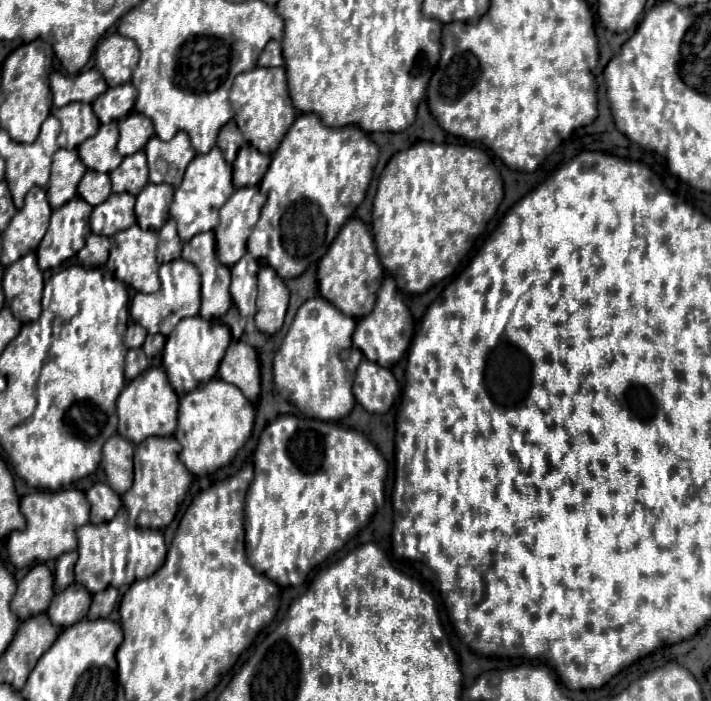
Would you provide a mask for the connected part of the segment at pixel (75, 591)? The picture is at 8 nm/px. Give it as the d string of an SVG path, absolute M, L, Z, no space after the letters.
M74 583L68 589L54 595L48 607L48 617L52 617L52 623L56 627L70 627L86 617L90 609L90 599L92 595L88 593L88 589Z

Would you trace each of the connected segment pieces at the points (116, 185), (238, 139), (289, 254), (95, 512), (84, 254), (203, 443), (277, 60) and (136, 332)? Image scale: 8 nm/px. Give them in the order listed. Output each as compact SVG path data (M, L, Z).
M144 151L124 157L118 169L110 173L114 193L132 193L138 195L140 189L148 183L148 167Z
M234 119L228 121L228 123L220 129L220 133L218 133L218 147L220 147L222 155L224 155L224 159L226 159L228 163L232 163L234 157L236 157L236 153L238 153L240 149L240 145L243 144L244 138L242 133L240 133L240 129L238 129L238 125L236 125L236 121L234 121Z
M314 113L298 115L292 123L292 129L288 129L284 141L272 155L268 173L260 183L260 189L268 193L268 201L264 203L260 221L256 223L248 239L248 253L258 261L266 261L268 265L272 265L276 273L280 273L280 277L296 277L304 273L308 265L318 263L318 259L326 253L324 247L334 241L340 227L364 201L376 161L378 147L368 139L362 129L354 125L332 129L326 127Z
M96 483L86 491L86 497L92 505L90 523L104 523L114 519L116 511L120 509L120 495L108 483Z
M90 233L86 245L77 253L77 258L86 268L99 267L106 263L108 251L110 251L110 239L104 235Z
M214 377L204 385L198 385L194 391L186 393L179 402L178 424L174 434L182 446L180 459L194 475L210 475L216 469L228 465L236 451L251 436L254 425L254 407L248 399L236 389Z
M270 41L270 43L264 47L264 51L262 51L260 59L258 59L258 65L260 65L260 67L280 67L280 65L284 65L280 41Z
M130 323L128 325L128 331L126 331L126 337L124 337L124 343L128 349L132 347L142 347L146 339L146 329L142 325L136 325L136 323Z

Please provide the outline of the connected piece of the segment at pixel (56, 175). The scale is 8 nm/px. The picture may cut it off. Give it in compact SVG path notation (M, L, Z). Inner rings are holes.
M58 149L51 164L50 181L46 187L52 209L62 207L76 195L76 185L84 177L86 167L78 153L72 149Z

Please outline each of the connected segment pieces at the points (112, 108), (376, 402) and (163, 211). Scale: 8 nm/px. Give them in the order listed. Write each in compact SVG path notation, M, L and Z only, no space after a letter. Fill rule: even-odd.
M124 83L104 91L92 103L92 109L100 119L100 123L112 123L128 115L134 109L134 103L136 103L136 89L132 83Z
M362 359L354 379L354 397L368 413L386 413L398 397L398 381L390 369Z
M148 183L136 197L136 219L142 229L158 231L168 219L168 209L172 205L172 185Z

